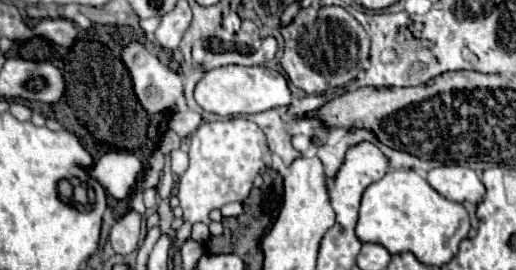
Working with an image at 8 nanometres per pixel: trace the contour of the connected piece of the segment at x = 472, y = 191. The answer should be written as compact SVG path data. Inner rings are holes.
M442 165L428 171L428 183L450 201L478 203L484 195L484 185L476 171L460 165Z

